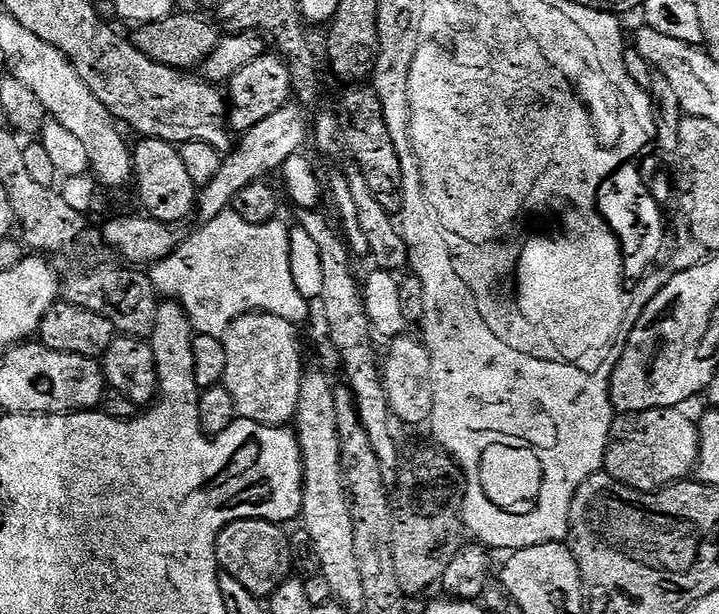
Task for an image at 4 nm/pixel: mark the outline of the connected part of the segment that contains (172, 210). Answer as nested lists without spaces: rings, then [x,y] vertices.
[[[147,138],[132,148],[132,175],[134,185],[140,191],[140,200],[145,204],[147,215],[165,222],[177,222],[198,208],[198,186],[182,163],[182,154],[177,145]]]

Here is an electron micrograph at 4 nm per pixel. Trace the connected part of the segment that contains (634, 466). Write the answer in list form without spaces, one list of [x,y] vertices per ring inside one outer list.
[[[683,407],[655,408],[617,415],[612,421],[607,453],[604,455],[603,469],[608,476],[639,492],[659,492],[670,484],[689,479],[696,471],[696,463],[700,461],[700,429],[697,421],[691,420],[684,411]]]

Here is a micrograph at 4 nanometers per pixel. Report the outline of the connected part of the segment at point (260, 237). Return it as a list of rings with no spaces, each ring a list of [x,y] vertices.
[[[231,208],[218,218],[205,221],[201,227],[201,231],[196,231],[185,241],[183,239],[175,251],[166,259],[157,261],[148,272],[152,284],[163,297],[175,300],[187,310],[188,320],[195,333],[222,338],[233,321],[251,312],[267,312],[280,316],[295,326],[302,325],[312,306],[294,284],[290,264],[289,225],[286,226],[282,220],[266,224],[246,222],[234,208]]]

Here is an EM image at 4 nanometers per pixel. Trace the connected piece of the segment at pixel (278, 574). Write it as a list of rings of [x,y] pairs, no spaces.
[[[236,520],[227,524],[216,539],[216,563],[229,572],[250,594],[267,598],[294,572],[294,544],[285,529],[268,520]]]

